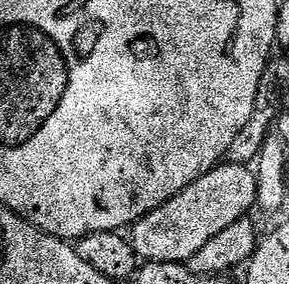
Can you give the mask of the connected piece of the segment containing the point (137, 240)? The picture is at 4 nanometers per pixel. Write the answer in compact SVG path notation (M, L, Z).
M223 162L213 171L200 176L179 195L172 196L163 207L157 207L150 215L133 224L132 242L134 254L139 260L187 264L212 237L247 218L245 215L250 207L252 211L257 201L257 177L244 164L230 162Z

